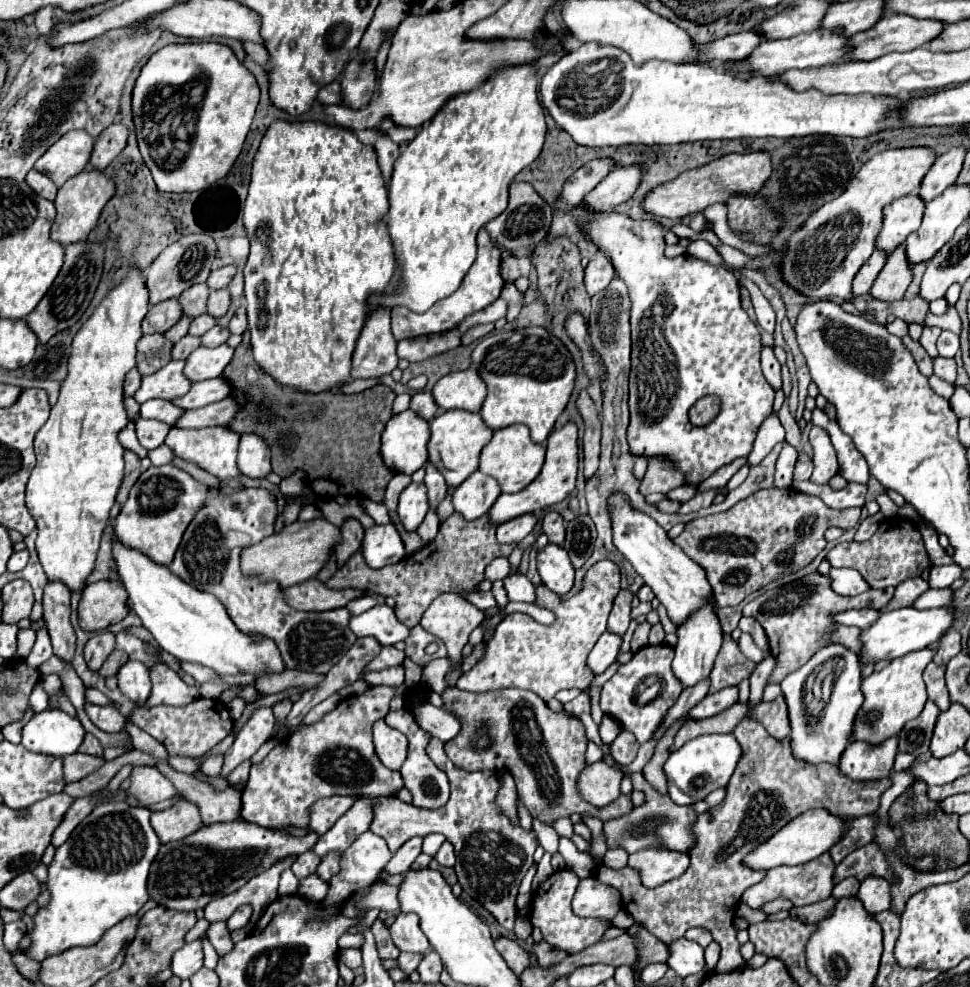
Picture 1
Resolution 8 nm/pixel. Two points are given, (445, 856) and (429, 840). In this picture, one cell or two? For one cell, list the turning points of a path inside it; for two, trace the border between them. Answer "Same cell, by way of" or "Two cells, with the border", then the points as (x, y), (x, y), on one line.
Two cells, with the border (434, 858), (436, 856), (436, 853), (438, 853), (438, 851), (440, 850), (440, 847), (442, 847), (442, 843), (444, 843), (444, 841), (447, 840)

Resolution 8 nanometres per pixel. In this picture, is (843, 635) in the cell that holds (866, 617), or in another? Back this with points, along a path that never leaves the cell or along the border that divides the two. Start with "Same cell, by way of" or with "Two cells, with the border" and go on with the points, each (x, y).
Two cells, with the border (839, 626), (854, 626), (863, 630)

